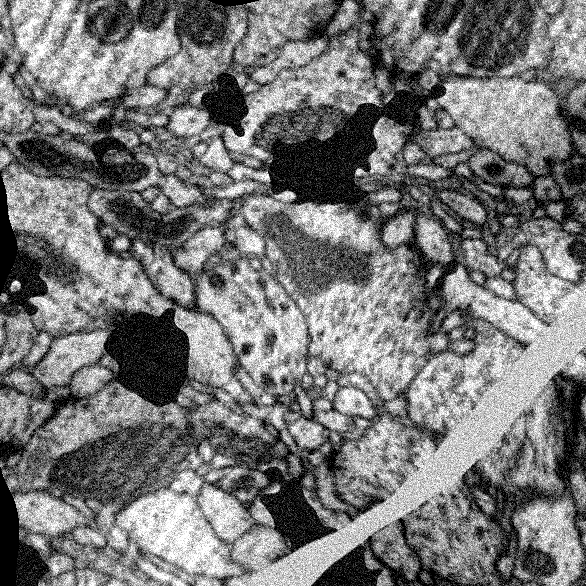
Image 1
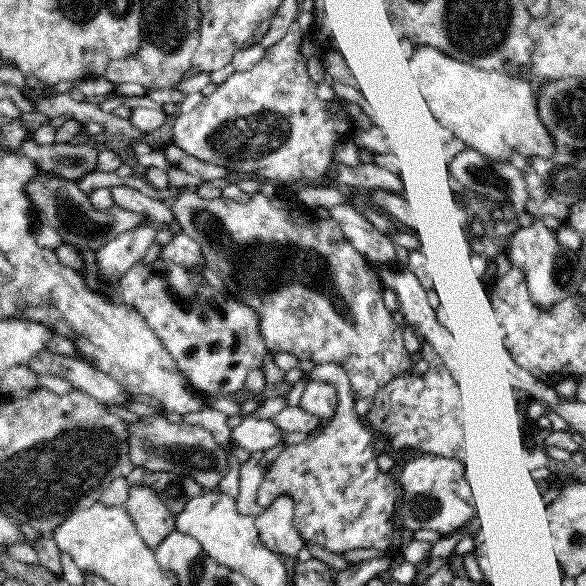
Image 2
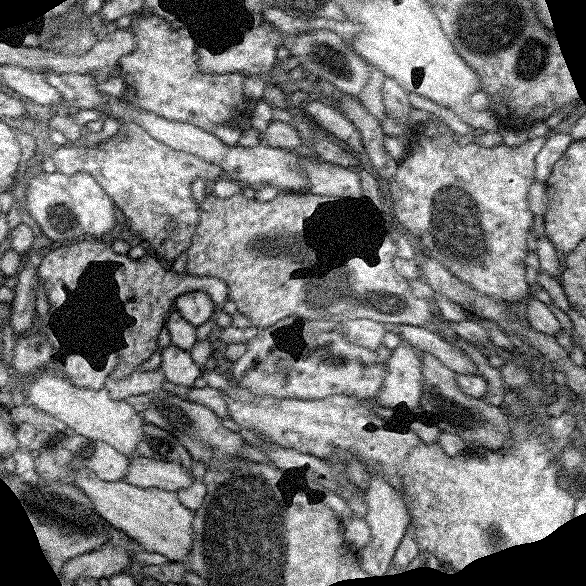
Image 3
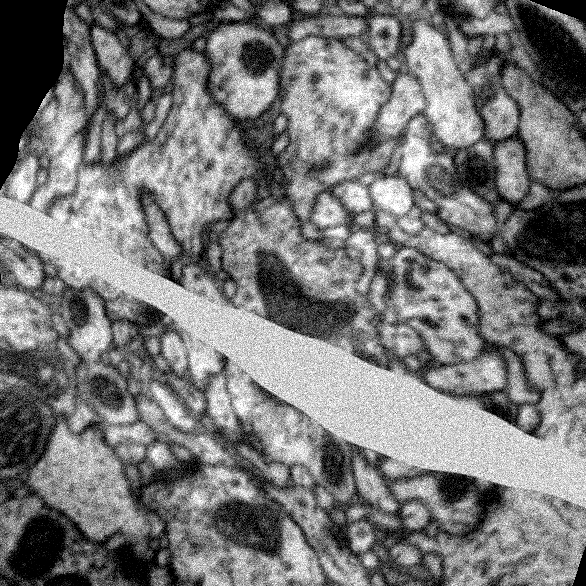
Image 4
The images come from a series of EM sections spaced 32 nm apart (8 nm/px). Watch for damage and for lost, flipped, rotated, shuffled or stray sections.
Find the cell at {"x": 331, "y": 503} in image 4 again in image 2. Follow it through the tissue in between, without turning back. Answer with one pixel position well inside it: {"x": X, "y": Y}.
{"x": 206, "y": 192}

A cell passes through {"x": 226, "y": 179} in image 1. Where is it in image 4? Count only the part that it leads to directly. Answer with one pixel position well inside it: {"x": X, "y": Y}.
{"x": 359, "y": 534}

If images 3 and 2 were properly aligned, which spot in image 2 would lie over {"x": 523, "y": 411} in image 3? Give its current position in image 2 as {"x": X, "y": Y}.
{"x": 68, "y": 167}

